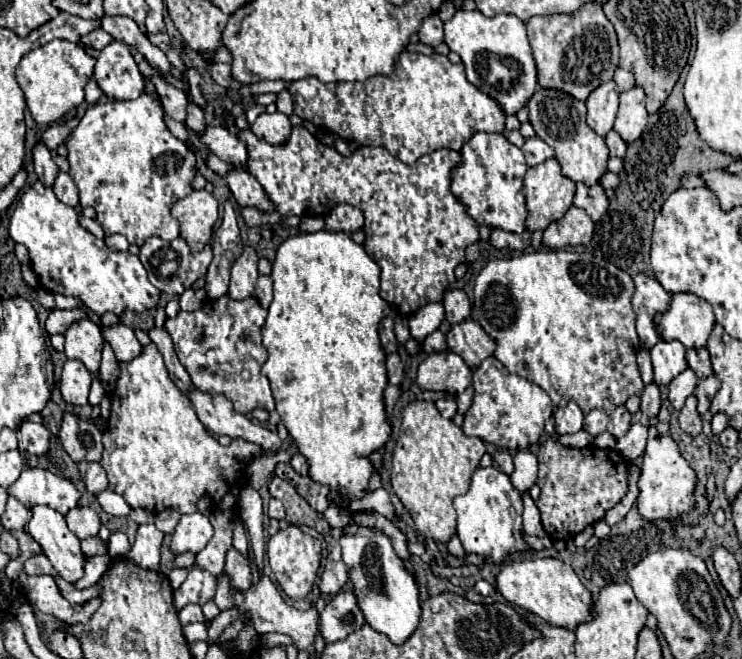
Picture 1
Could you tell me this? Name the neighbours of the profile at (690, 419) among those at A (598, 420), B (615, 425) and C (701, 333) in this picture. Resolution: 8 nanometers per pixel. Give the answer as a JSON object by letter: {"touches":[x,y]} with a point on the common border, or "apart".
{"A":"apart","B":"apart","C":"apart"}

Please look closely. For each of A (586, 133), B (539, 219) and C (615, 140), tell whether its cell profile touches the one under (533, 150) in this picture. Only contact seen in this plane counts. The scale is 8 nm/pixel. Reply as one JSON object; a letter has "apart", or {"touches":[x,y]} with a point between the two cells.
{"A":{"touches":[547,144]},"B":{"touches":[541,162]},"C":"apart"}

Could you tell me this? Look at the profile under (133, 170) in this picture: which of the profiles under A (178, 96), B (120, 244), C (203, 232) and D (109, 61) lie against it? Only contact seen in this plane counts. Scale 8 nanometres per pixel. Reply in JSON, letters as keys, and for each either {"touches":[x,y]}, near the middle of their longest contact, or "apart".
{"A":{"touches":[157,94]},"B":{"touches":[120,234]},"C":{"touches":[172,214]},"D":{"touches":[129,99]}}

